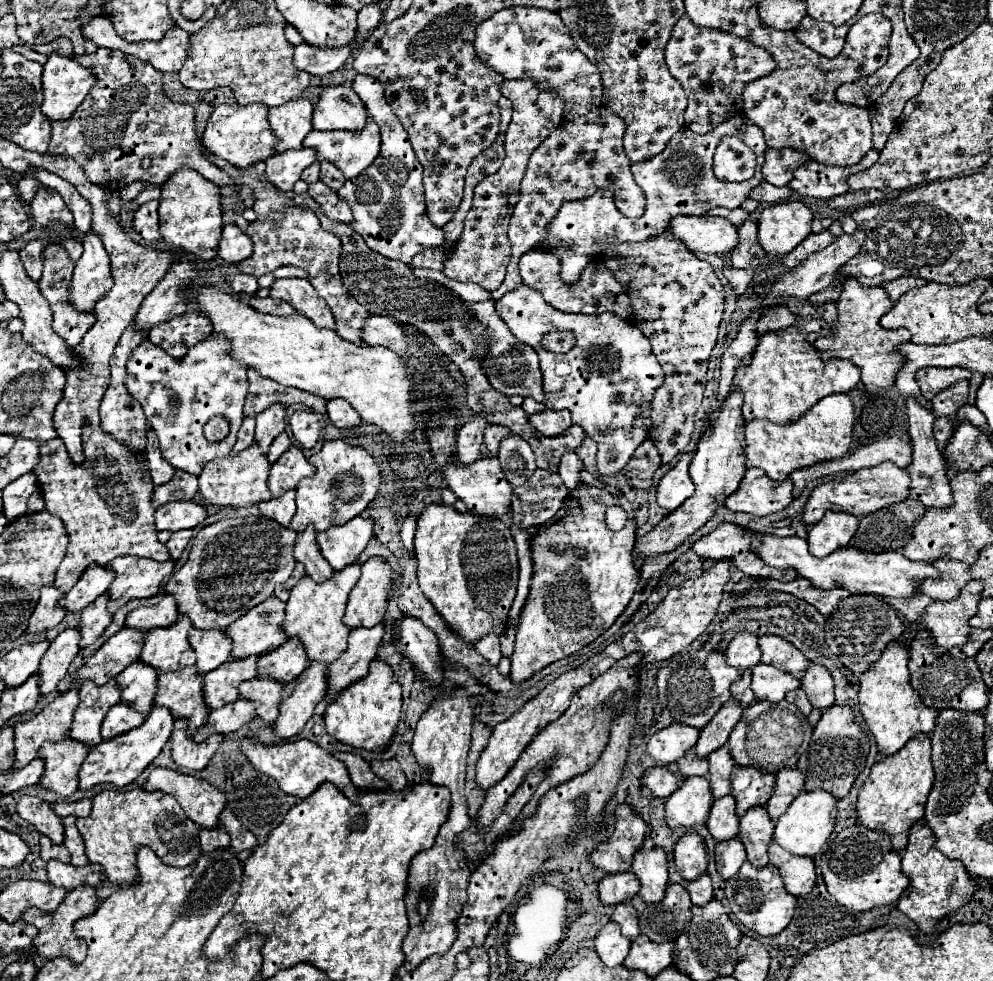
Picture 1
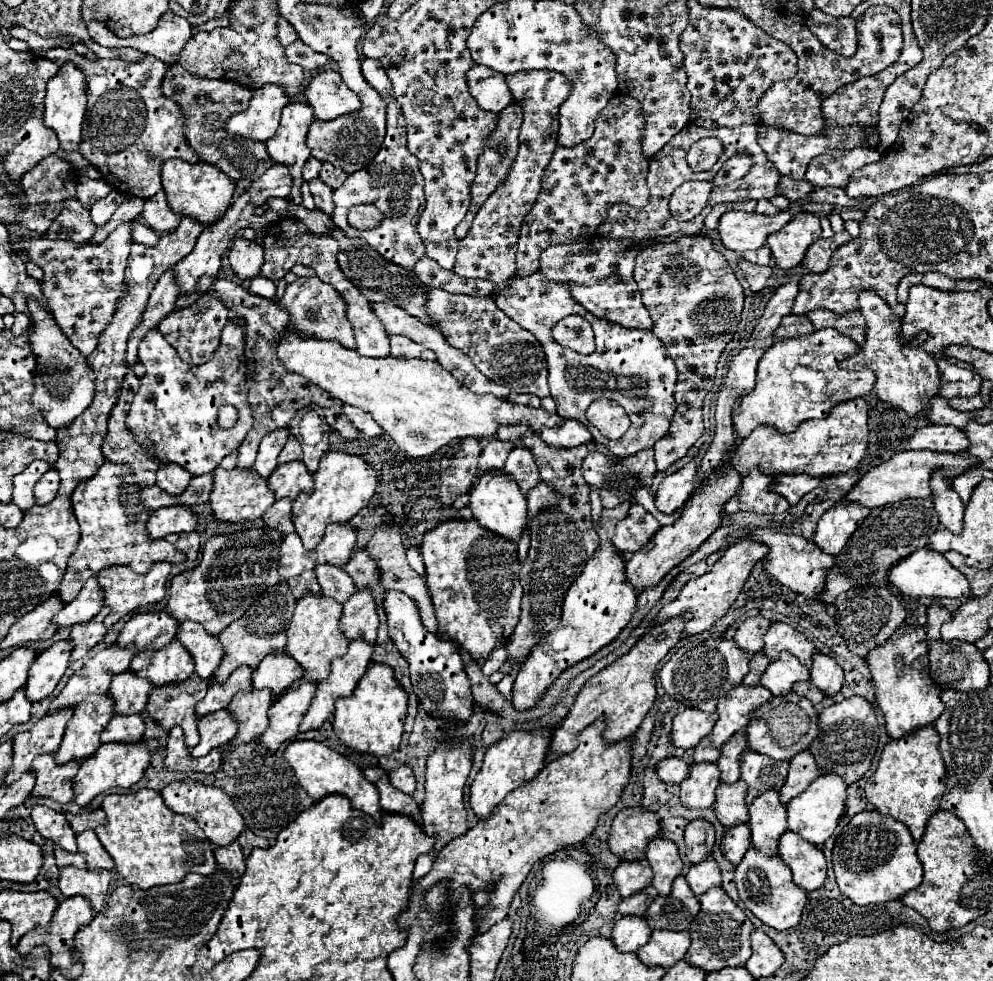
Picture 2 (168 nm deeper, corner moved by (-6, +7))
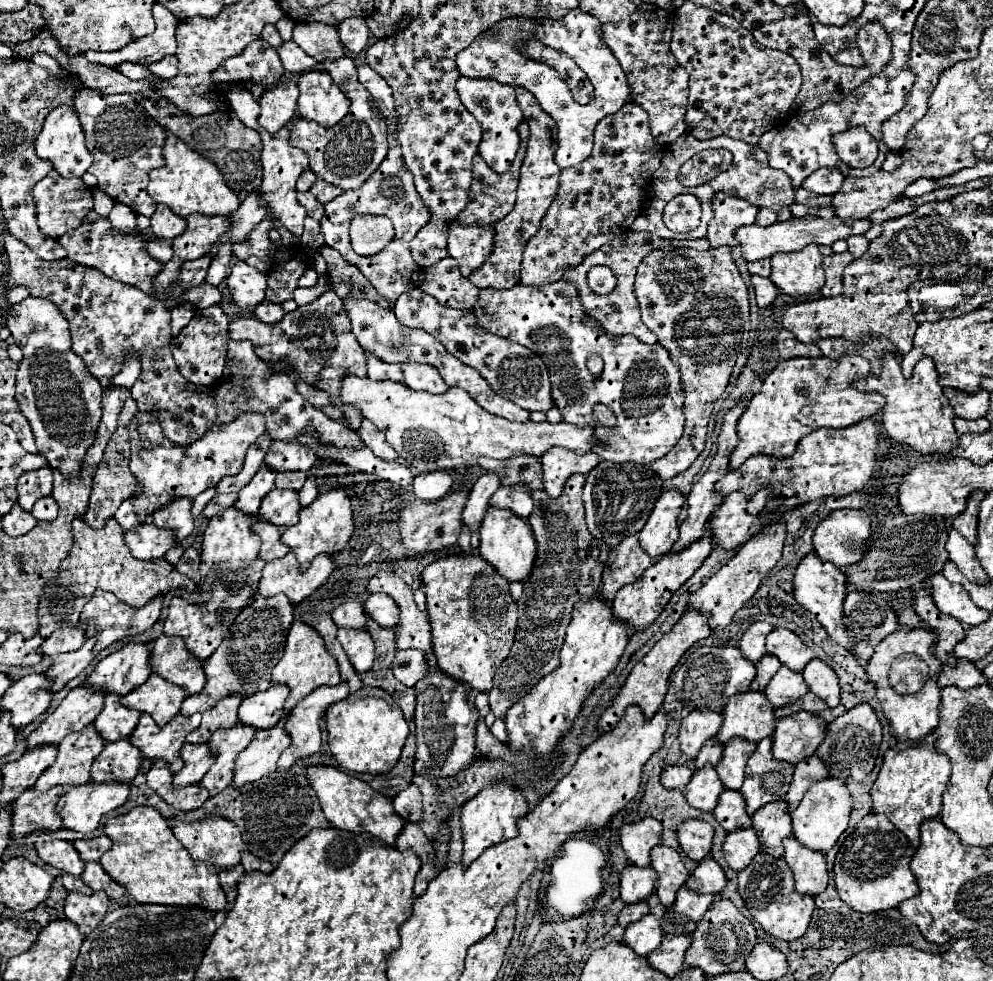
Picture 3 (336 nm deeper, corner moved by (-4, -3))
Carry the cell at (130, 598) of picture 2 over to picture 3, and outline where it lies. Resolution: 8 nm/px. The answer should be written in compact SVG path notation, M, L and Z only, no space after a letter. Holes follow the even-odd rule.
M96 591L94 597L84 605L84 611L80 615L80 621L86 625L86 637L96 637L96 647L94 647L94 655L98 655L102 649L110 647L116 641L122 641L126 637L136 637L138 633L144 633L146 629L150 629L162 611L162 597L152 599L152 603L146 603L140 609L132 609L126 603L118 601L116 595L108 593L108 591Z

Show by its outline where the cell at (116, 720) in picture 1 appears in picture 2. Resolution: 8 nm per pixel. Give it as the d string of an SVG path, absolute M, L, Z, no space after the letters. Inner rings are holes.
M136 713L134 717L118 717L114 715L110 719L110 723L106 725L106 729L102 731L100 741L108 743L108 741L140 741L144 735L144 719L140 713Z

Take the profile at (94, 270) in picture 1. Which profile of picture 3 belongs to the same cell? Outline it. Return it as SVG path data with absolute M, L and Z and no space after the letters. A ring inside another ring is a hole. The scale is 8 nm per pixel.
M96 189L94 191L94 211L100 213L102 217L108 217L108 213L110 213L112 207L114 207L112 197L108 197L108 195L104 195L104 191Z

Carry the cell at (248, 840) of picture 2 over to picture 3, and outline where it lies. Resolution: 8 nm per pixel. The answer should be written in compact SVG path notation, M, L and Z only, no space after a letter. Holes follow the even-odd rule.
M244 853L244 855L242 855L242 865L244 865L244 869L246 869L248 873L252 873L252 871L272 873L272 869L274 869L274 865L272 865L272 863L262 861L262 859L258 859L258 857L256 857L256 855L252 855L252 853Z

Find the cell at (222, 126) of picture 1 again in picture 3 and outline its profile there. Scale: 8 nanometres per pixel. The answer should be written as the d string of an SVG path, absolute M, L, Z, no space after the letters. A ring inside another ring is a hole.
M294 81L278 83L276 87L270 87L260 97L260 119L258 123L268 133L278 133L296 111L296 99L298 99L298 85Z

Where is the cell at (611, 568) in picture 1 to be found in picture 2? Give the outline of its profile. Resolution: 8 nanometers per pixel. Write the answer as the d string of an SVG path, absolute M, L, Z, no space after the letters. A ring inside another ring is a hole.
M630 505L614 507L614 509L602 509L600 521L594 523L594 529L600 537L598 553L588 561L584 571L578 575L574 585L566 591L564 603L562 603L562 617L530 653L530 657L524 661L524 665L518 671L518 677L514 681L512 689L512 703L516 709L530 709L536 705L540 695L552 681L570 665L582 661L584 657L594 655L600 647L608 645L616 639L616 635L628 625L632 619L632 613L636 609L636 589L626 581L626 557L618 557L614 553L614 545L610 545L610 537L614 535L614 525L628 517Z

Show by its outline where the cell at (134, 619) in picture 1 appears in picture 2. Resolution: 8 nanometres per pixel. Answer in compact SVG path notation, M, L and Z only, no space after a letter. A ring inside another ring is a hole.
M166 611L136 613L120 631L116 645L134 643L138 649L160 649L176 637L178 625Z

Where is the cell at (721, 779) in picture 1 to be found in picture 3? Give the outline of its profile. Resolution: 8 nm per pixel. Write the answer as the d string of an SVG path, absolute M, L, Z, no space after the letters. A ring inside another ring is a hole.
M730 739L724 745L724 755L716 765L716 771L726 789L740 789L744 783L744 767L750 759L756 743L746 739Z

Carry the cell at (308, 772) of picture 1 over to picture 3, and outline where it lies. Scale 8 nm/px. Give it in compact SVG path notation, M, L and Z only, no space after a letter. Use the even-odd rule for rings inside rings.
M308 767L308 781L314 787L322 811L334 829L344 829L350 833L370 833L386 845L394 845L396 837L404 829L406 821L394 811L392 799L374 791L368 783L342 773L336 767Z

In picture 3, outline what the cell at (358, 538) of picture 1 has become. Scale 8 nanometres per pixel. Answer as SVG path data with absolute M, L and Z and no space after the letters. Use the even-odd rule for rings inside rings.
M288 553L284 559L276 559L264 565L258 593L268 599L278 593L284 593L292 605L304 601L312 591L316 591L328 575L334 571L334 559L328 555L318 555L308 571L298 571L298 561L294 553Z

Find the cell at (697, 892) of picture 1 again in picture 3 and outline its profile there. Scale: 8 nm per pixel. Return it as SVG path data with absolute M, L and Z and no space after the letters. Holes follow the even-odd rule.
M706 855L686 881L688 889L712 895L718 895L724 889L724 885L726 885L726 875L722 867L716 863L716 859L712 859L712 855Z

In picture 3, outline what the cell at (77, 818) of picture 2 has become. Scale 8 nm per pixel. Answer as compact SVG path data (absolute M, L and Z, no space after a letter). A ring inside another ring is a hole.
M102 835L102 837L90 839L90 841L74 841L74 847L82 861L100 863L100 855L104 855L104 851L108 851L108 847L112 847L112 841L106 835Z

